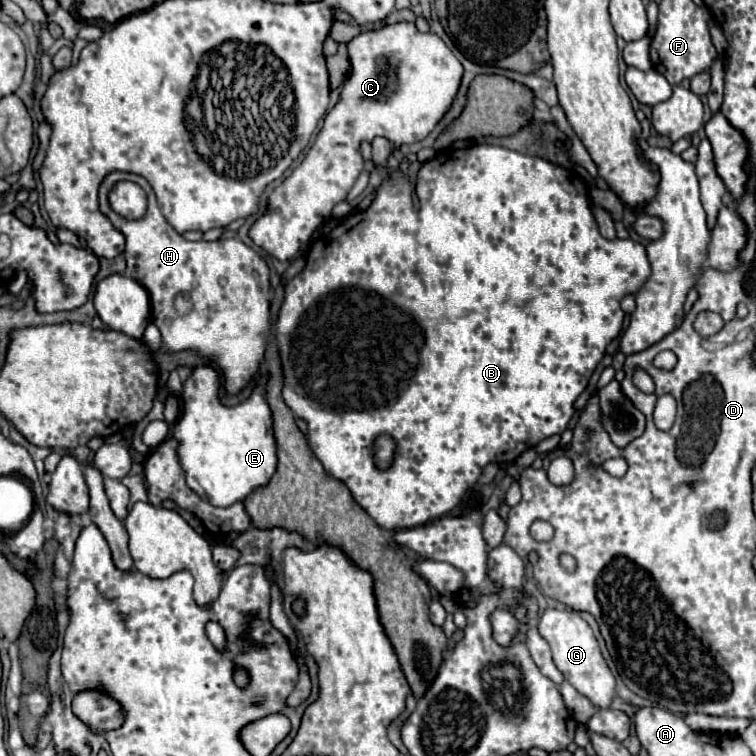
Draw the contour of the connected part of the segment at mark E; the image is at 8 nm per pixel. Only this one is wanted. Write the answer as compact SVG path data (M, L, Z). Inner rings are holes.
M213 366L195 368L183 386L183 392L181 392L183 414L173 428L173 436L179 442L177 454L185 470L187 486L195 494L199 494L203 500L211 502L213 506L231 506L235 502L243 502L255 488L267 486L267 482L275 474L275 466L277 466L275 438L271 434L271 410L267 402L263 402L263 382L267 382L267 378L261 378L253 394L245 402L233 408L219 404L219 384L221 382Z

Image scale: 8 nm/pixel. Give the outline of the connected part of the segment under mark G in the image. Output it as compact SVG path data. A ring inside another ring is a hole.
M545 610L545 614L539 618L539 632L549 642L553 652L553 662L565 676L565 680L585 698L591 700L597 708L609 708L615 698L615 678L611 670L607 668L599 644L587 626L587 622L579 616L579 612L573 610Z

